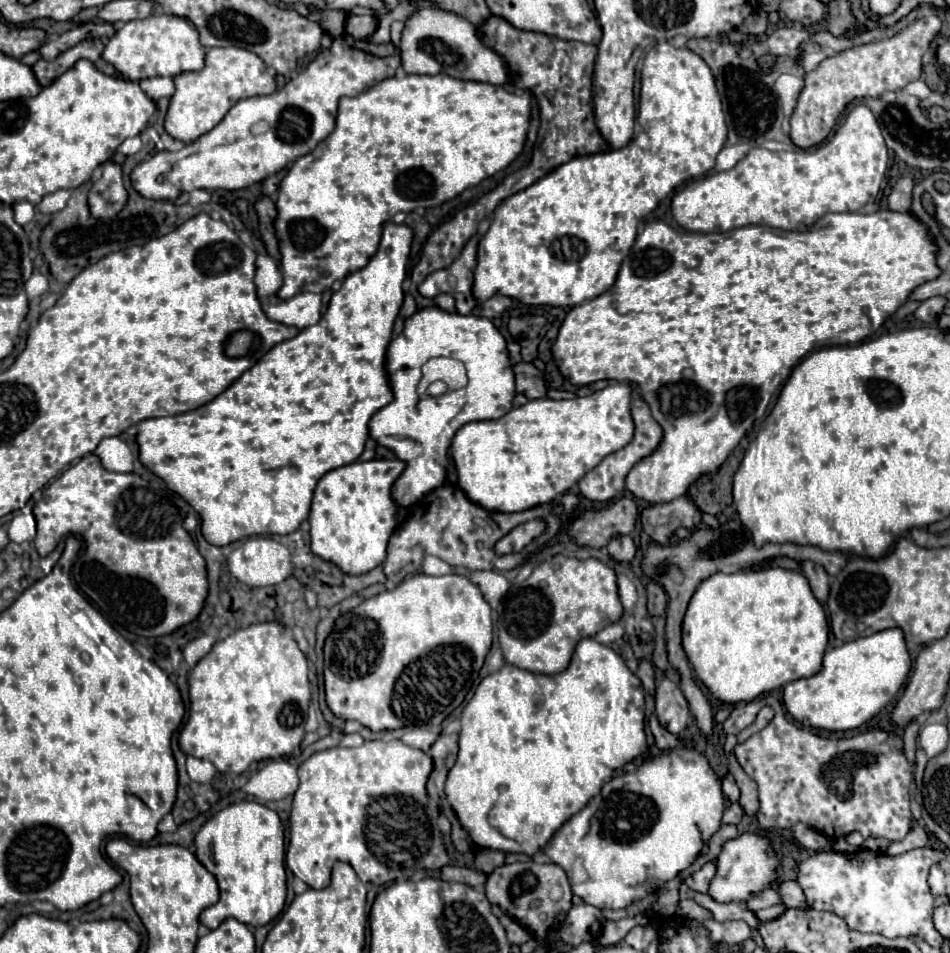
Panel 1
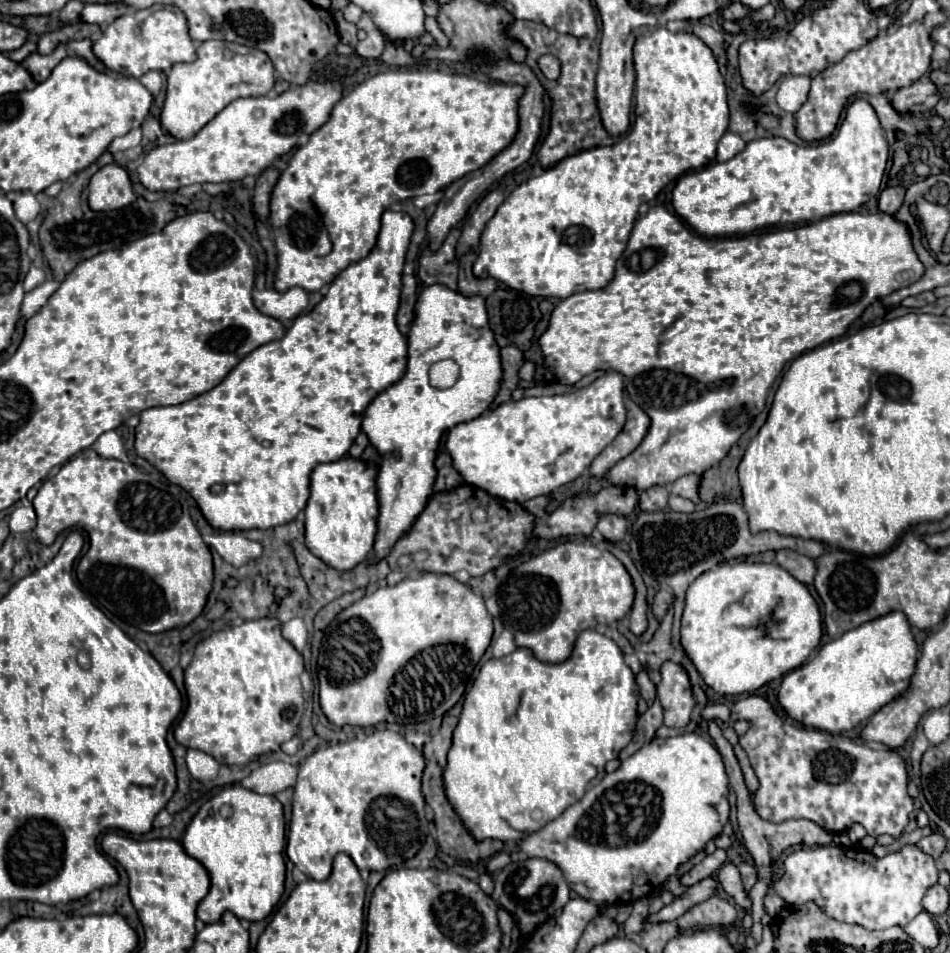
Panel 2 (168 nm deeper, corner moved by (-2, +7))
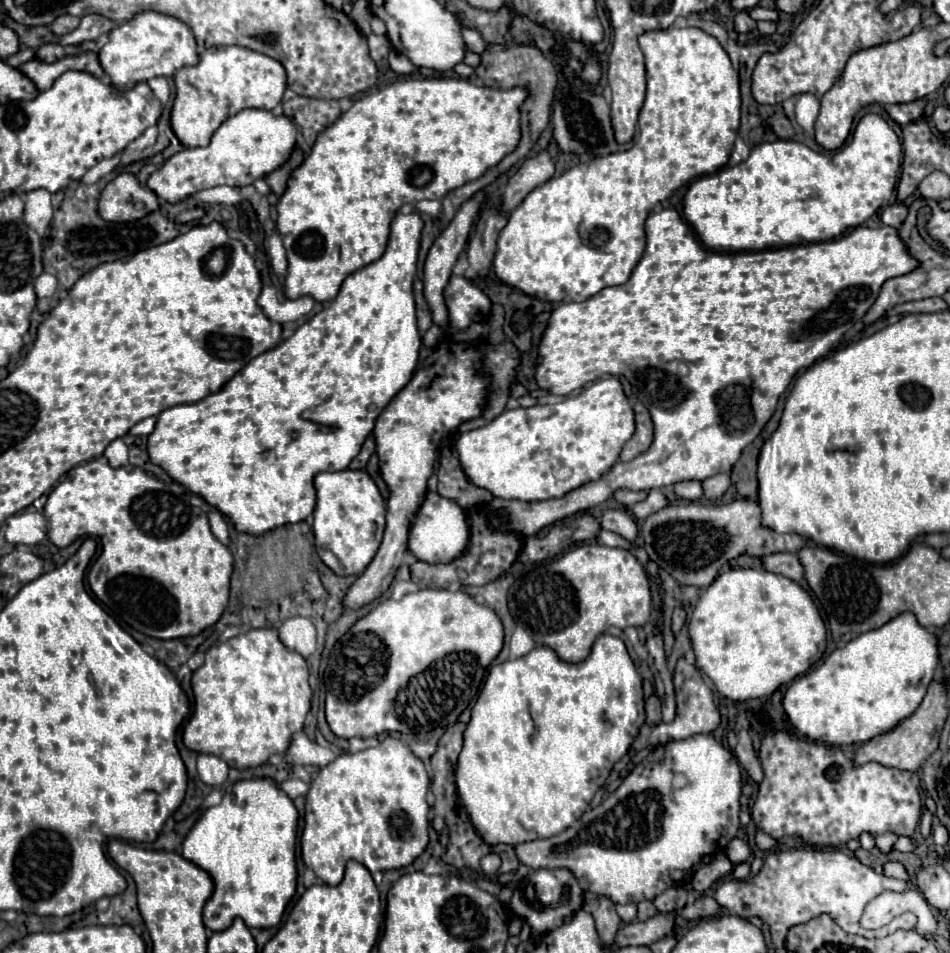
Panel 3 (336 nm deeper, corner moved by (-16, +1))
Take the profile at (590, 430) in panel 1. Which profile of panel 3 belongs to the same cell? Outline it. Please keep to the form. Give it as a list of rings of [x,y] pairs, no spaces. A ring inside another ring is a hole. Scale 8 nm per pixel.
[[[604,378],[588,388],[584,388],[578,396],[566,398],[554,406],[530,406],[530,408],[514,408],[504,410],[490,424],[460,434],[456,442],[458,458],[464,474],[478,488],[486,488],[492,496],[504,500],[548,500],[560,498],[570,490],[582,486],[584,482],[598,480],[604,472],[608,472],[616,462],[622,446],[634,434],[634,412],[624,396],[622,384],[618,378]]]

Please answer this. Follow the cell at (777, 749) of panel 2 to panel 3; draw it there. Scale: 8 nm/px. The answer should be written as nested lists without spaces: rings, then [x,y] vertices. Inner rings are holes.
[[[770,732],[764,736],[760,760],[764,768],[764,780],[760,782],[760,790],[750,808],[750,814],[754,824],[774,840],[780,840],[784,836],[800,836],[810,844],[838,846],[846,844],[852,838],[858,838],[862,832],[870,832],[872,836],[884,832],[912,836],[920,822],[922,800],[918,774],[888,768],[876,762],[868,762],[860,768],[854,768],[852,760],[848,760],[840,748],[800,740],[786,732]]]

